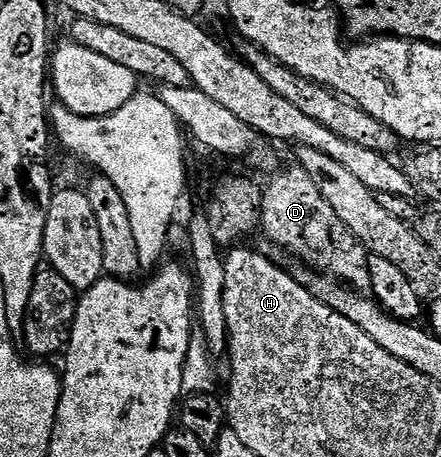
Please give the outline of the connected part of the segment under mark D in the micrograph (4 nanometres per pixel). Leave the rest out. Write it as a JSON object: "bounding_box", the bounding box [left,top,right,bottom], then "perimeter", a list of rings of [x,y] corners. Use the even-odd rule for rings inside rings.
{"bounding_box":[260,164,370,292],"perimeter":[[[296,164],[290,170],[274,173],[269,183],[263,186],[263,208],[260,229],[277,246],[294,254],[308,269],[328,276],[358,292],[368,291],[370,253],[365,245],[350,232],[347,224],[335,216],[331,204],[323,200],[323,192],[315,188],[315,180]]]}

